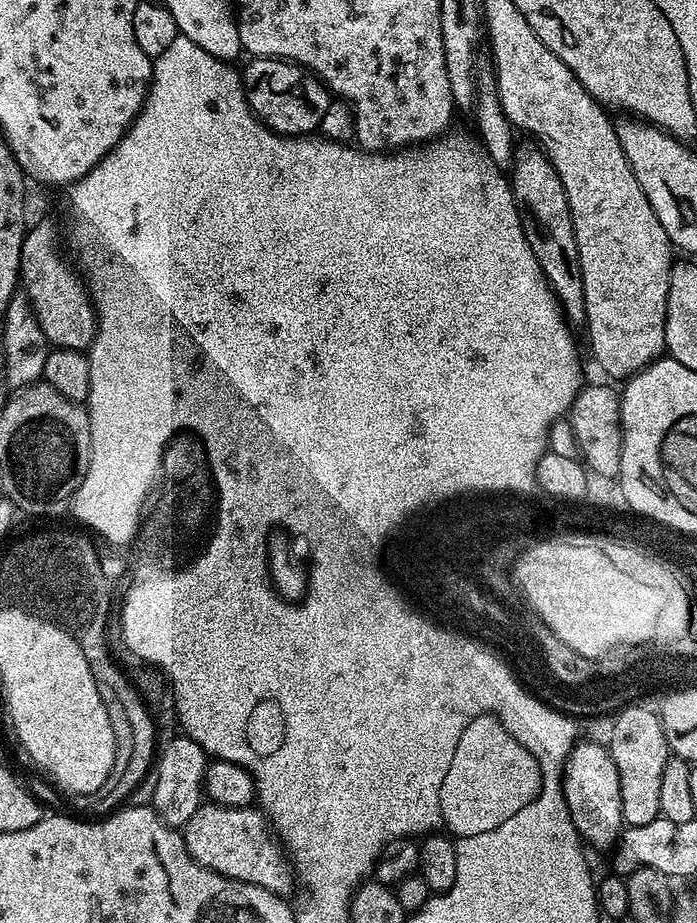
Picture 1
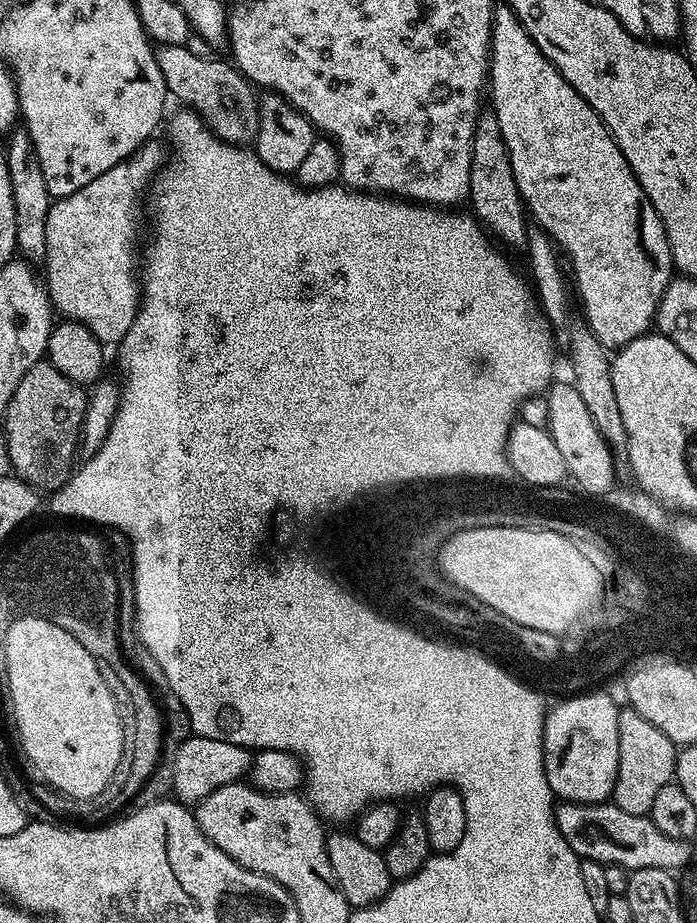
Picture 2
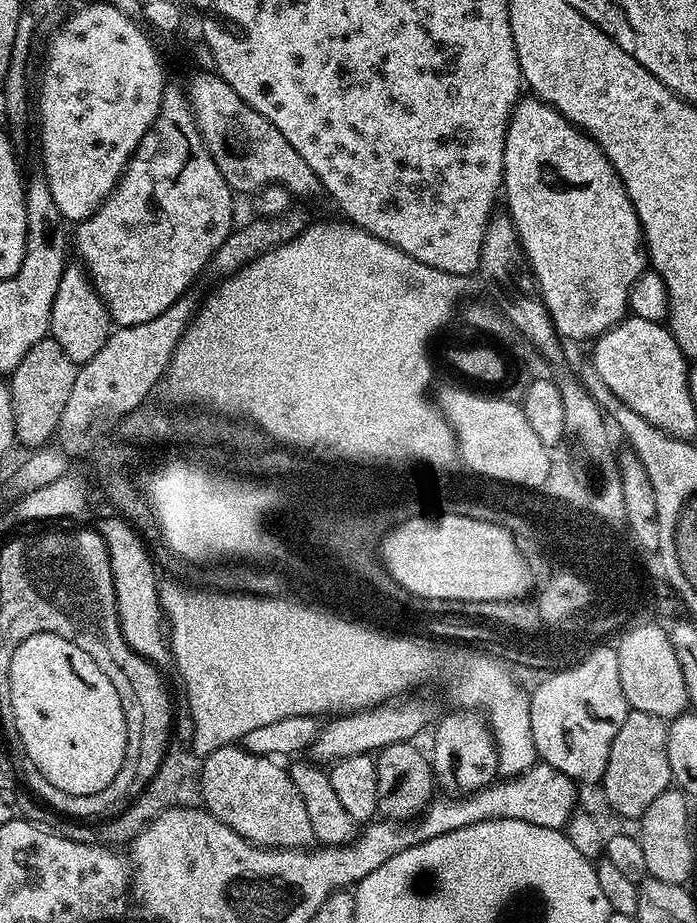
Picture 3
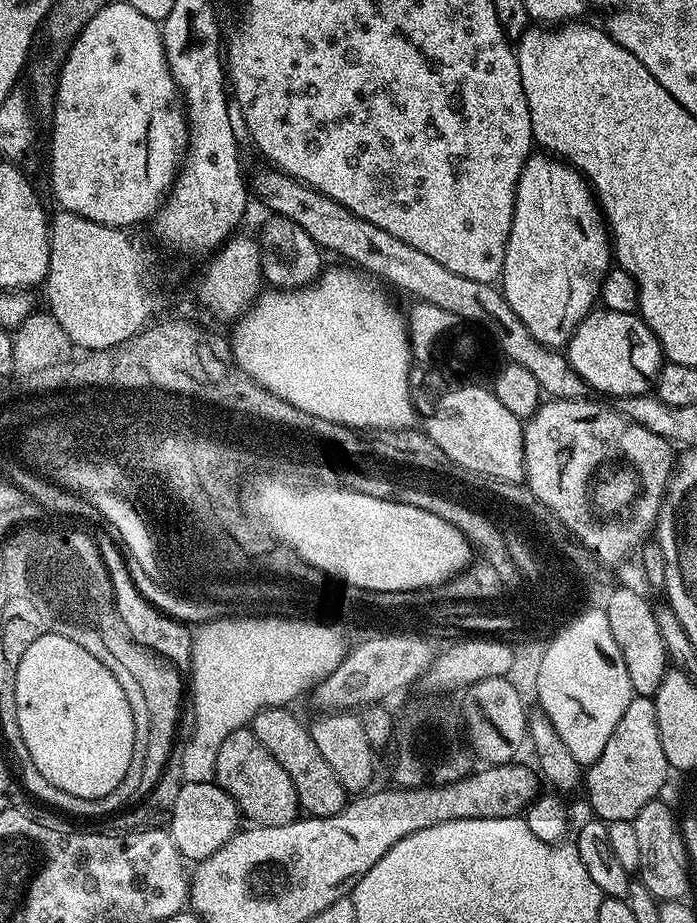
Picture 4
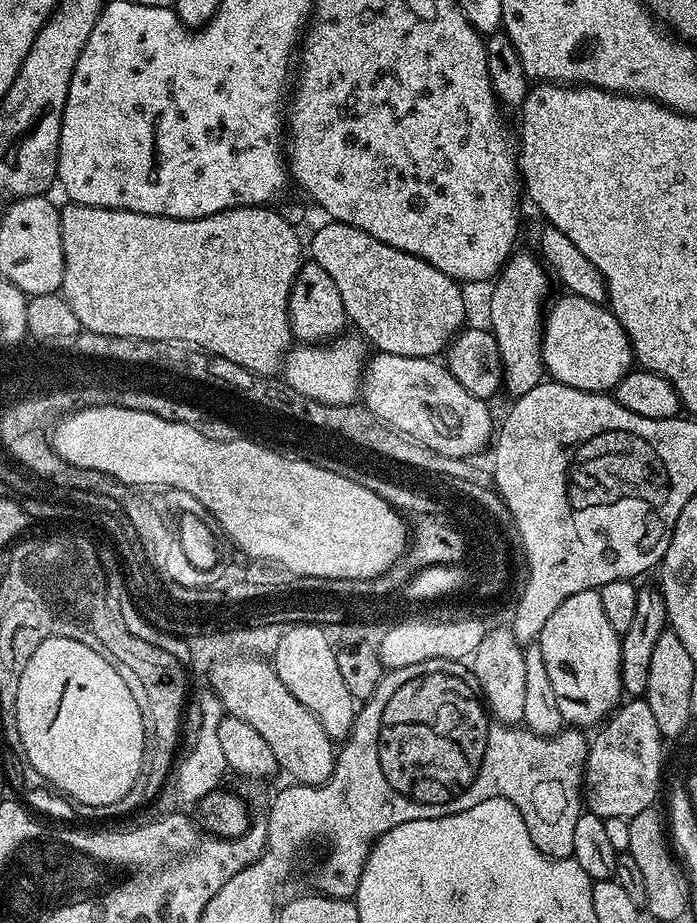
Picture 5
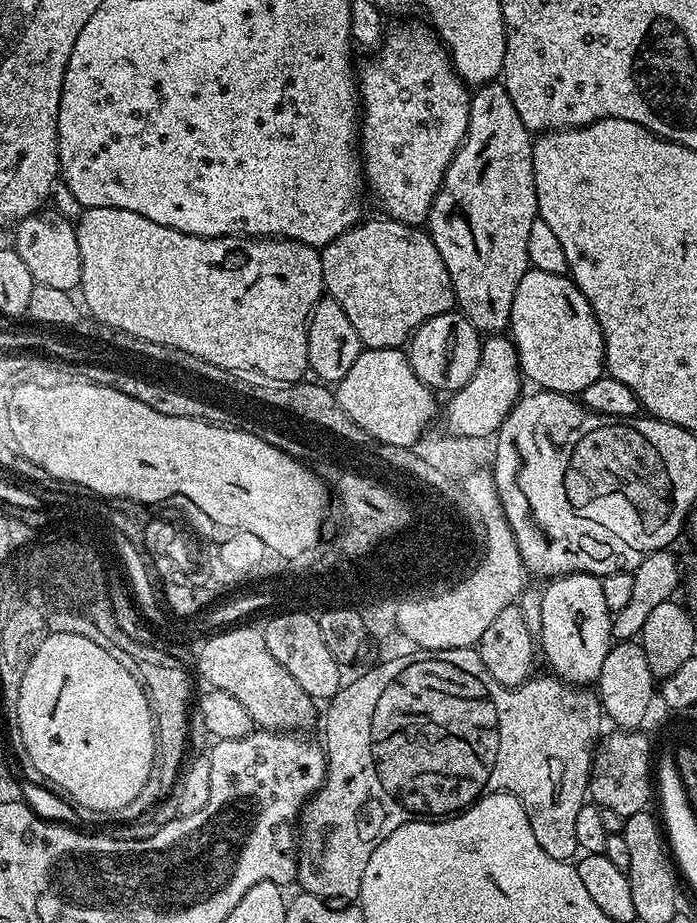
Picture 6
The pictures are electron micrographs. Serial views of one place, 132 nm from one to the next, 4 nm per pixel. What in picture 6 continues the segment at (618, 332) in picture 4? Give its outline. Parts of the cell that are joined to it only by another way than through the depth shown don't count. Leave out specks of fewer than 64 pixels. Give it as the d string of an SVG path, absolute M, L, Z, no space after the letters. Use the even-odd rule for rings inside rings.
M529 270L514 294L510 339L520 358L520 370L545 392L582 394L590 382L605 375L604 335L590 302L567 275Z

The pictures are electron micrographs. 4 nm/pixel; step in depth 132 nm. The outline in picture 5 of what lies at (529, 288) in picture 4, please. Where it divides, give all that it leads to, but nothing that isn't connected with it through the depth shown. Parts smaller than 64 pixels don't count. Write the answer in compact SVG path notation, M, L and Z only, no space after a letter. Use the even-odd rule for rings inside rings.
M517 251L508 257L508 261L504 263L504 267L500 269L491 285L491 287L493 286L492 297L488 300L488 321L486 321L492 337L496 339L500 366L504 369L503 391L505 393L508 391L509 397L512 398L534 390L534 386L541 383L546 372L544 366L544 317L546 315L546 301L549 299L548 280L550 281L550 276L545 265L533 253L532 257L528 252L519 252Z

